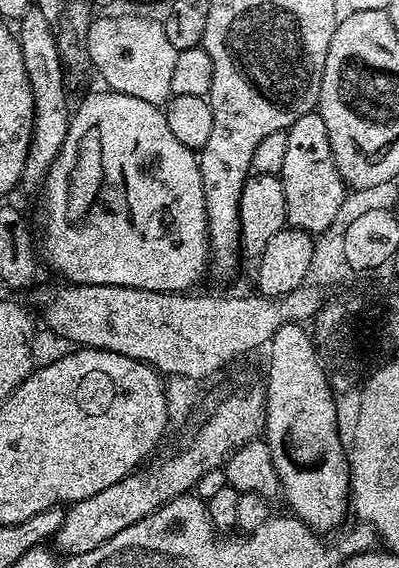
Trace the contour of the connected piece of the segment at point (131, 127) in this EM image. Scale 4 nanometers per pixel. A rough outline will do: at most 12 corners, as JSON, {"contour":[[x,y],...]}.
{"contour":[[93,92],[45,175],[71,284],[188,293],[199,156],[143,98]]}

